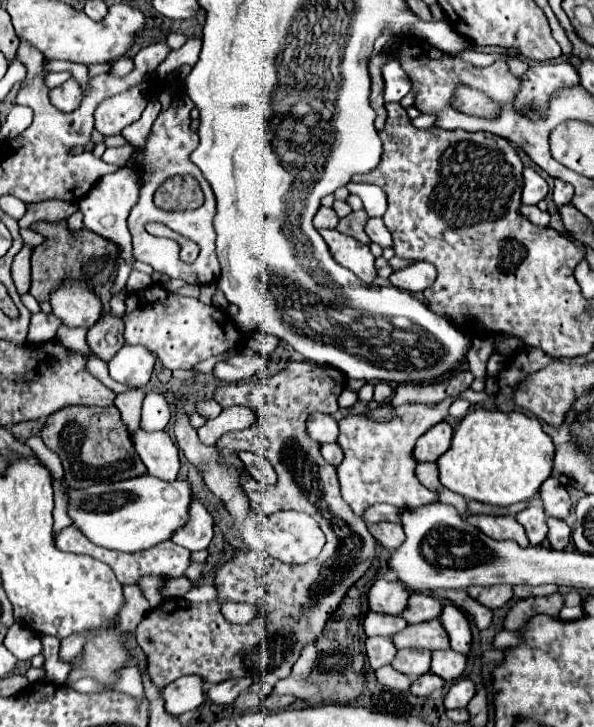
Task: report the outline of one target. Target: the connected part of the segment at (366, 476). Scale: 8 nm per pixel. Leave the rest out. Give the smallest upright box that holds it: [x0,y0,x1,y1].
[338,399,456,517]

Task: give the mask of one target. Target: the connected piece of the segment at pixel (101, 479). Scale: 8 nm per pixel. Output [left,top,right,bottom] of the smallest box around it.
[40,407,146,489]

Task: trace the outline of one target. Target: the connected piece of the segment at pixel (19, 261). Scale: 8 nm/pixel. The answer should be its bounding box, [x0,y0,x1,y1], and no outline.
[12,247,32,295]

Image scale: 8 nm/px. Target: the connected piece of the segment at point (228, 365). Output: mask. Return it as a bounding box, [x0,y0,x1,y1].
[214,353,266,383]

